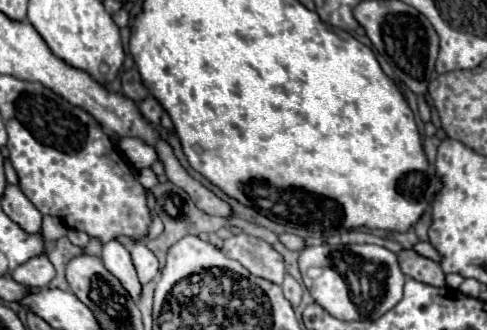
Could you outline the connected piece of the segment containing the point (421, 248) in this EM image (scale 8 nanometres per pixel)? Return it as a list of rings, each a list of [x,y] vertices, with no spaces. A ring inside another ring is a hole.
[[[418,242],[418,244],[414,246],[414,250],[416,250],[420,256],[438,262],[438,256],[440,256],[440,254],[438,254],[438,250],[436,250],[432,244],[428,244],[428,242]]]

